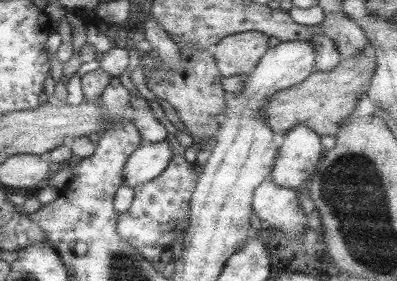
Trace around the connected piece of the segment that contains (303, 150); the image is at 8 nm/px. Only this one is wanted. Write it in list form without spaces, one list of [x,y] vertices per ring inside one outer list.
[[[298,125],[285,132],[269,180],[284,188],[304,186],[326,150],[320,138],[306,125]]]

